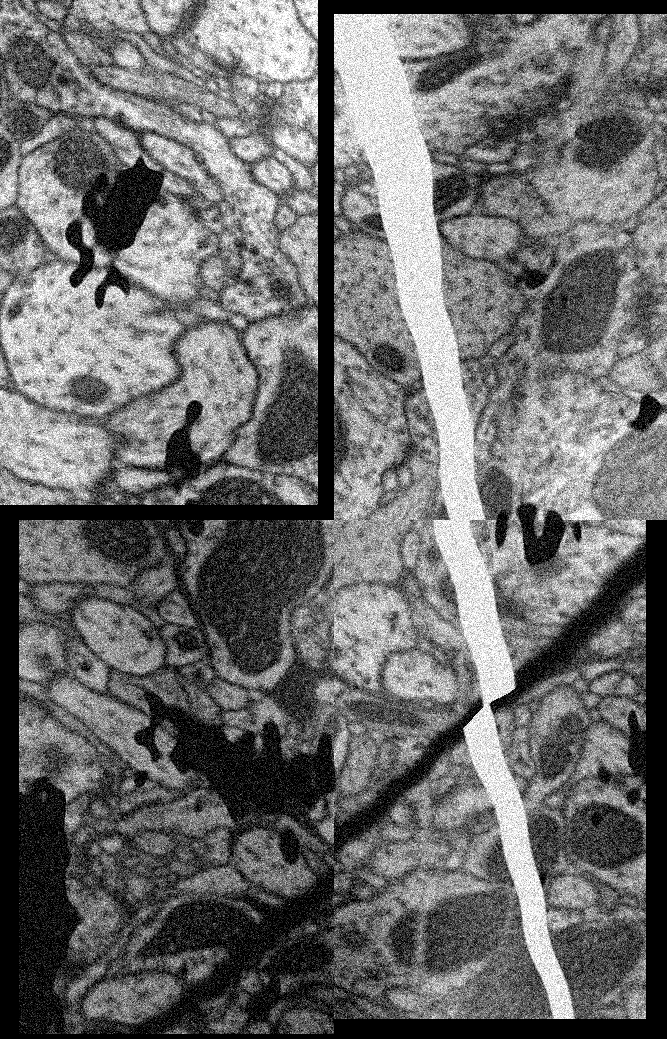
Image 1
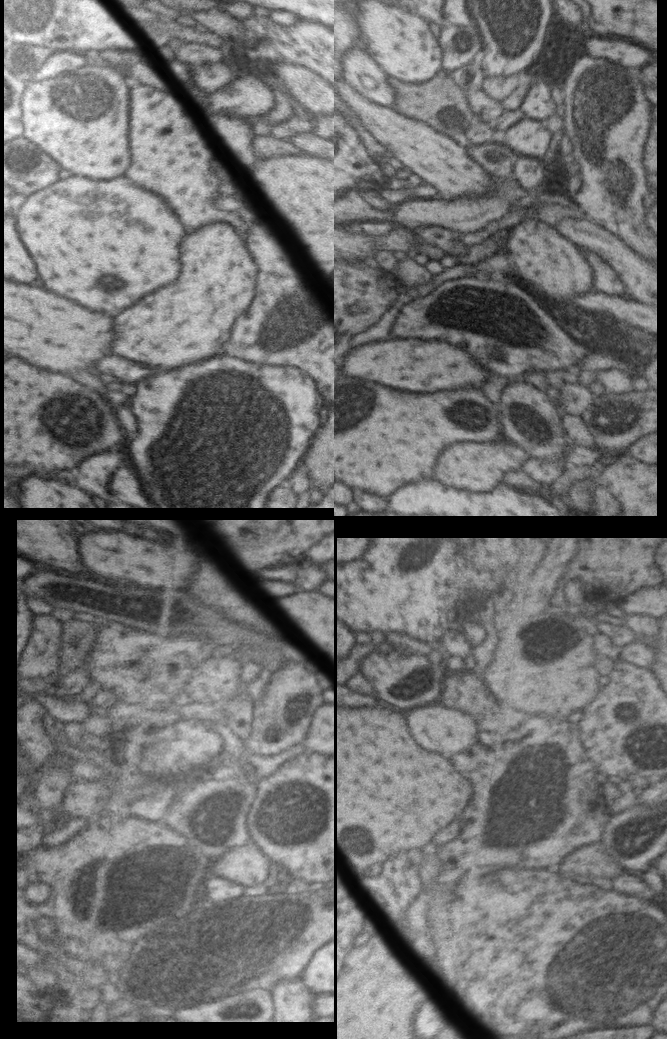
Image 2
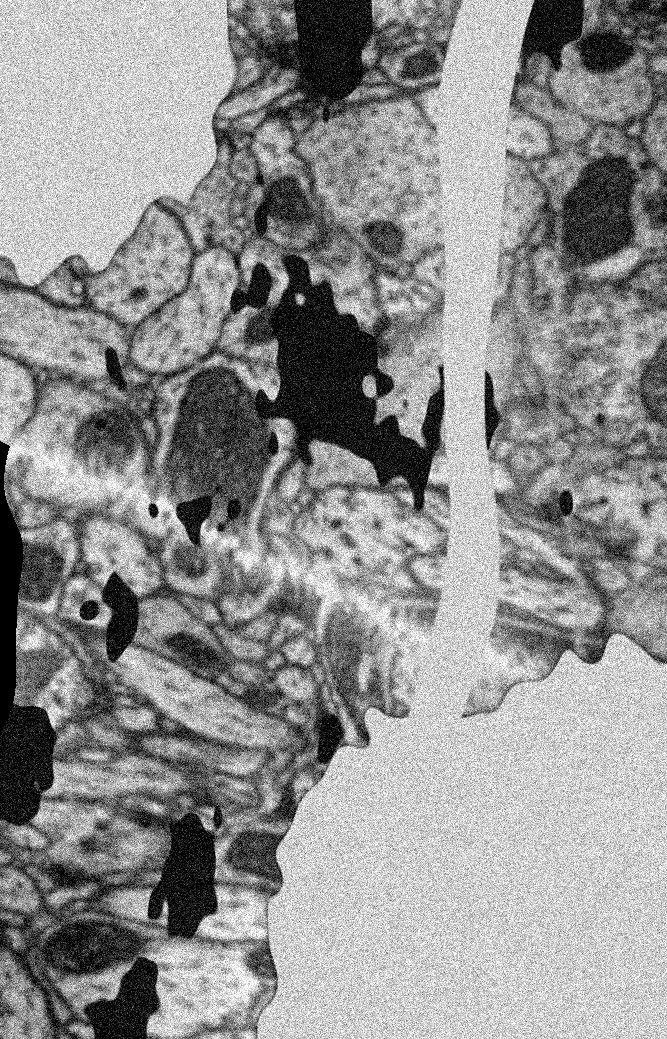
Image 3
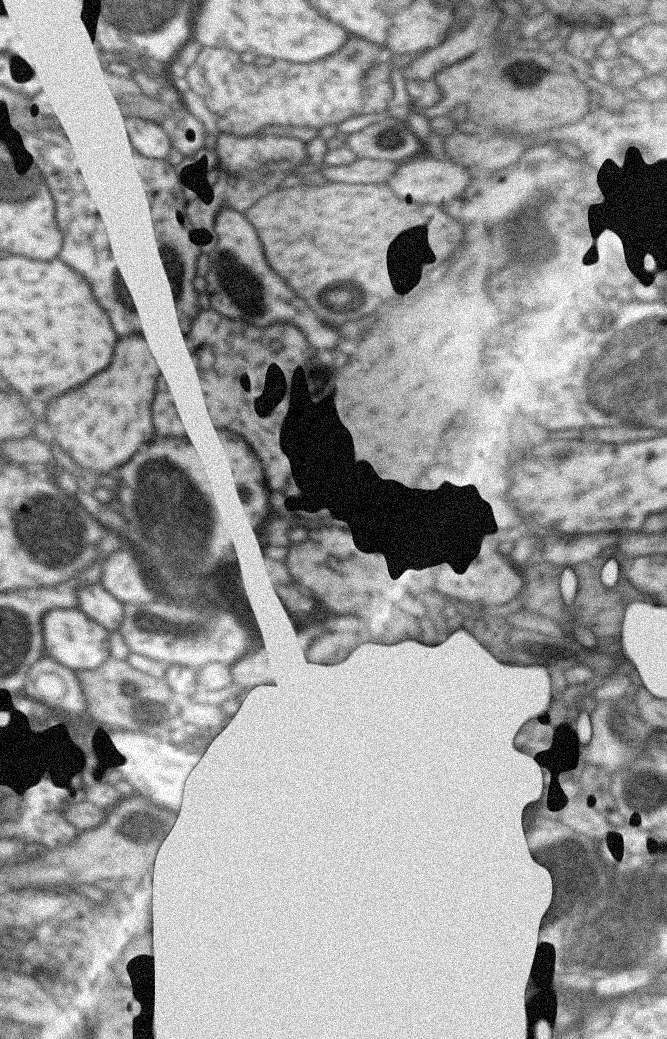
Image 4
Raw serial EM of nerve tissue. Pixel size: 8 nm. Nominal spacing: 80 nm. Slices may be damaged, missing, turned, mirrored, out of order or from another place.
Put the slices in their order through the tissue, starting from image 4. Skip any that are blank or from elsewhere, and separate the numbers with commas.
4, 3, 2, 1

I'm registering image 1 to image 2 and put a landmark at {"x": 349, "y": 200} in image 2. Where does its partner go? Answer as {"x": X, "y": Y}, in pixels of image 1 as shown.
{"x": 86, "y": 817}

